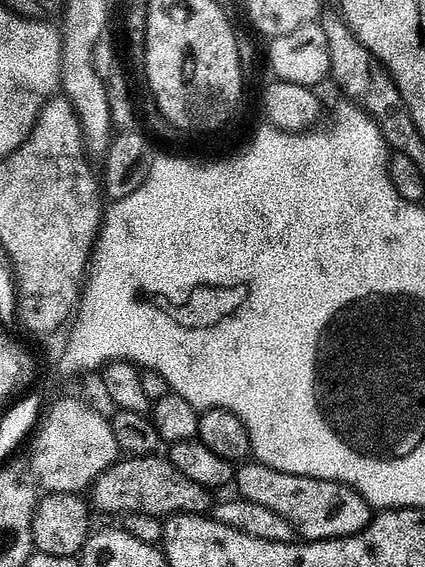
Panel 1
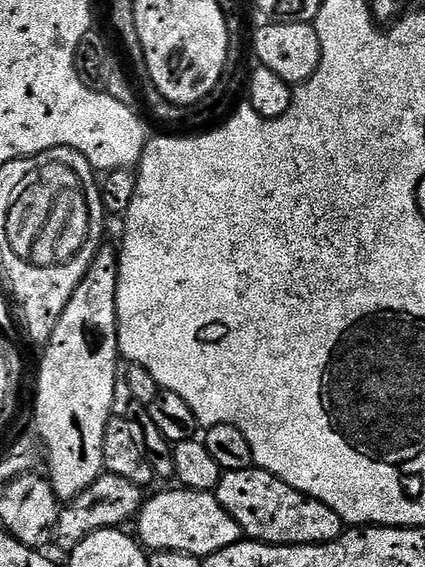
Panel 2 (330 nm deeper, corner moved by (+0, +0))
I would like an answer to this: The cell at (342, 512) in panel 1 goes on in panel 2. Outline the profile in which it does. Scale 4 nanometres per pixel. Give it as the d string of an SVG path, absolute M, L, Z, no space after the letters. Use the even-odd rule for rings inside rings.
M255 466L225 471L214 495L226 514L238 522L241 533L258 544L329 544L346 530L344 521L330 506L294 490L274 474Z

